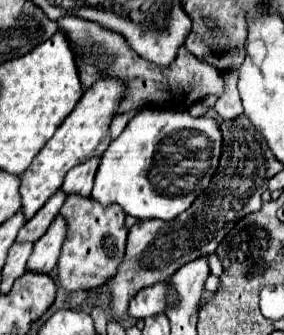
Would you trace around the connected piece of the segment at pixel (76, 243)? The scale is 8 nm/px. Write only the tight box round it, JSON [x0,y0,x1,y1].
[58,196,126,292]

